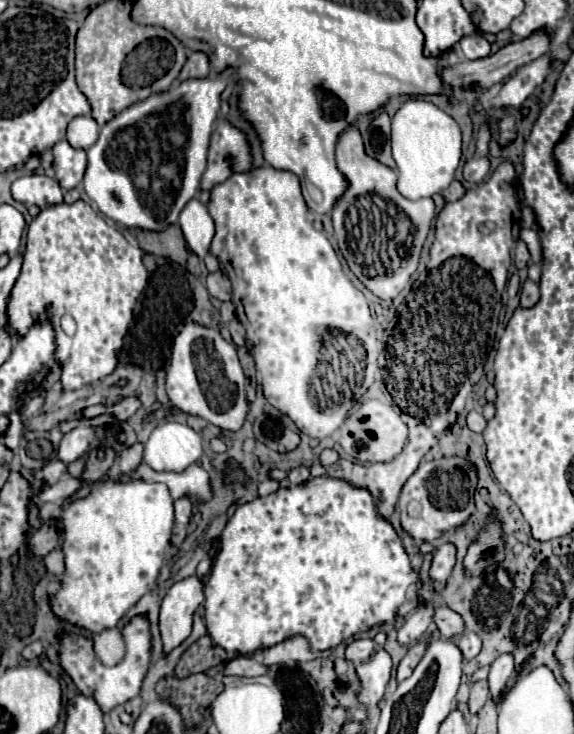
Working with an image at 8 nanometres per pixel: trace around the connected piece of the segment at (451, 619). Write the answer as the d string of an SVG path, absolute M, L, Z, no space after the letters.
M437 608L435 624L445 638L457 638L465 630L463 618L457 612L453 612L451 608Z

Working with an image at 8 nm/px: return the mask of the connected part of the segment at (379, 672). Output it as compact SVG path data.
M381 648L367 658L367 662L361 662L357 666L357 674L361 678L361 694L359 702L365 708L377 706L377 702L383 698L383 690L391 676L391 656Z

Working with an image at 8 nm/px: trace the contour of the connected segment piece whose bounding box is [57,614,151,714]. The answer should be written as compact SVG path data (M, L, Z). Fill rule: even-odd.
M145 614L133 616L125 626L123 626L123 640L125 640L125 658L115 664L115 666L105 666L97 660L95 650L93 650L93 640L83 636L83 634L59 634L59 664L61 668L71 676L75 686L79 688L81 694L95 698L99 704L101 712L107 714L115 706L135 698L141 690L143 678L149 670L151 662L151 630L149 630L149 620Z

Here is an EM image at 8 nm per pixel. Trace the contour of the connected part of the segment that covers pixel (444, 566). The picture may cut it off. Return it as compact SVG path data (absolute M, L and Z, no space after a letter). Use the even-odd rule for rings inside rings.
M443 542L443 544L435 546L431 568L429 568L429 578L433 582L435 592L445 588L445 584L451 576L451 570L455 566L455 554L457 554L457 548L451 542Z

